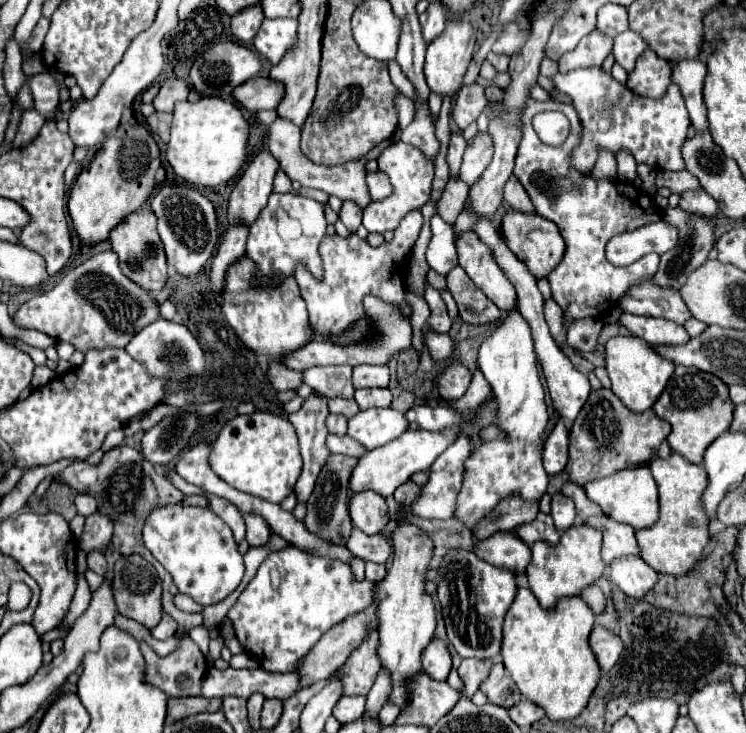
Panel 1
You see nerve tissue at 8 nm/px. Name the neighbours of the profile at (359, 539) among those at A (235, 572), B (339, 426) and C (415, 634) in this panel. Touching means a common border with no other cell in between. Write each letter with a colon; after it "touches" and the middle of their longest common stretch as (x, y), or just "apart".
A: apart
B: apart
C: touches (391, 548)

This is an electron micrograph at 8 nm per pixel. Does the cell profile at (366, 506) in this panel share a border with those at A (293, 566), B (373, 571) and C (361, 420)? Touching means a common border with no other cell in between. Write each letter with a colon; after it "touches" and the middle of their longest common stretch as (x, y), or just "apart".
A: apart
B: apart
C: apart

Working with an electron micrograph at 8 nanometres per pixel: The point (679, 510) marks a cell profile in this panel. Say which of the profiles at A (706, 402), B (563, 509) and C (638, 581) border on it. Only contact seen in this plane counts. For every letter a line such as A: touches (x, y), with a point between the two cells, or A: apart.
A: touches (687, 459)
B: apart
C: touches (648, 565)

